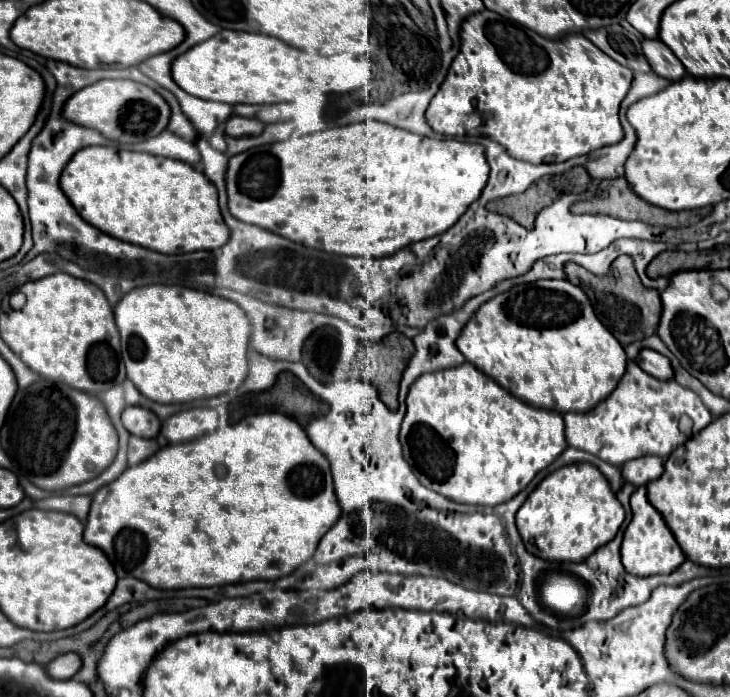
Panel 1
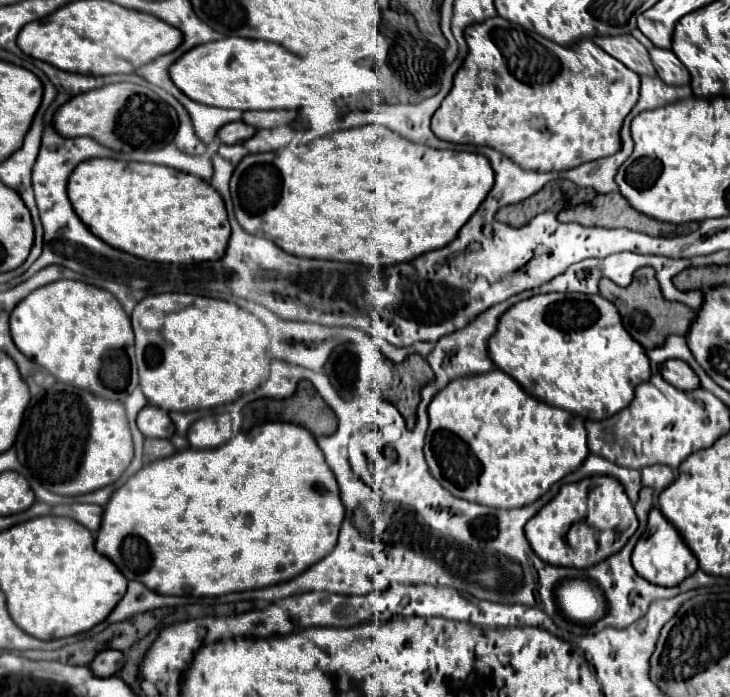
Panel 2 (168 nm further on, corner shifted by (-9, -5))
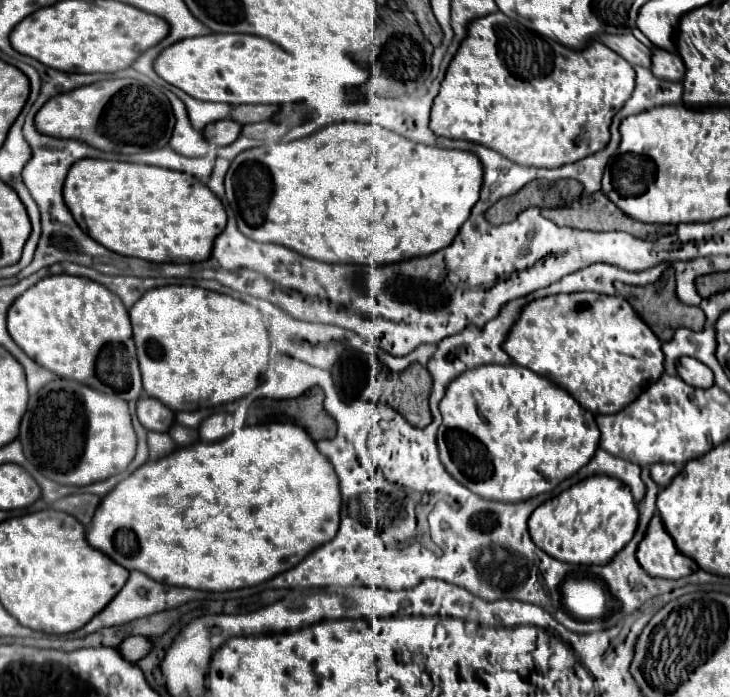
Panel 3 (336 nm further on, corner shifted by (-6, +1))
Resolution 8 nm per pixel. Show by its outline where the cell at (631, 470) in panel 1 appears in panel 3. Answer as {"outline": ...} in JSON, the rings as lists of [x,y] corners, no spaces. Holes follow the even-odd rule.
{"outline":[[[655,463],[655,465],[651,465],[651,479],[661,487],[669,485],[675,475],[677,475],[677,467],[671,465],[671,463]]]}

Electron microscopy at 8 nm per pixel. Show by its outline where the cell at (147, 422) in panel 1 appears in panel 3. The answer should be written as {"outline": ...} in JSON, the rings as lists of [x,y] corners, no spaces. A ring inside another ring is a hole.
{"outline":[[[141,397],[137,401],[137,417],[149,431],[169,431],[175,421],[175,413],[151,397]]]}

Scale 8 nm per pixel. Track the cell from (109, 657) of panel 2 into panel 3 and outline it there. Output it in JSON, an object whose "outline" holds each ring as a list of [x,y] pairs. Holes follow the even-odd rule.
{"outline":[[[129,637],[129,639],[125,639],[117,649],[119,649],[121,655],[125,655],[127,661],[137,663],[141,657],[145,657],[145,655],[149,653],[151,641],[145,639],[145,637]]]}

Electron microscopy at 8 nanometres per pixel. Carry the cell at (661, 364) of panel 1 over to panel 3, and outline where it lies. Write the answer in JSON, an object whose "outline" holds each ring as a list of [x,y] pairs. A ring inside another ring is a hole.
{"outline":[[[683,357],[677,363],[677,373],[679,377],[691,385],[691,387],[699,387],[699,389],[709,389],[713,385],[713,373],[707,365],[703,365],[701,361],[693,359],[693,357]]]}

